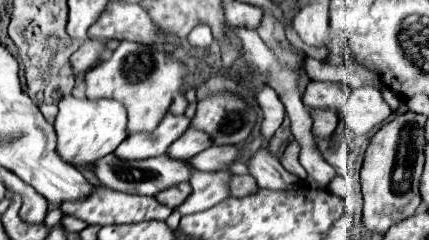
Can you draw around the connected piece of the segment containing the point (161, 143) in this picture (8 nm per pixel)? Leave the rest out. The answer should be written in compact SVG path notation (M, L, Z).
M168 112L154 132L128 136L114 150L114 156L120 156L122 160L146 160L146 158L162 156L168 152L172 142L176 142L190 128L190 122L192 120L184 114L174 116L172 112Z

